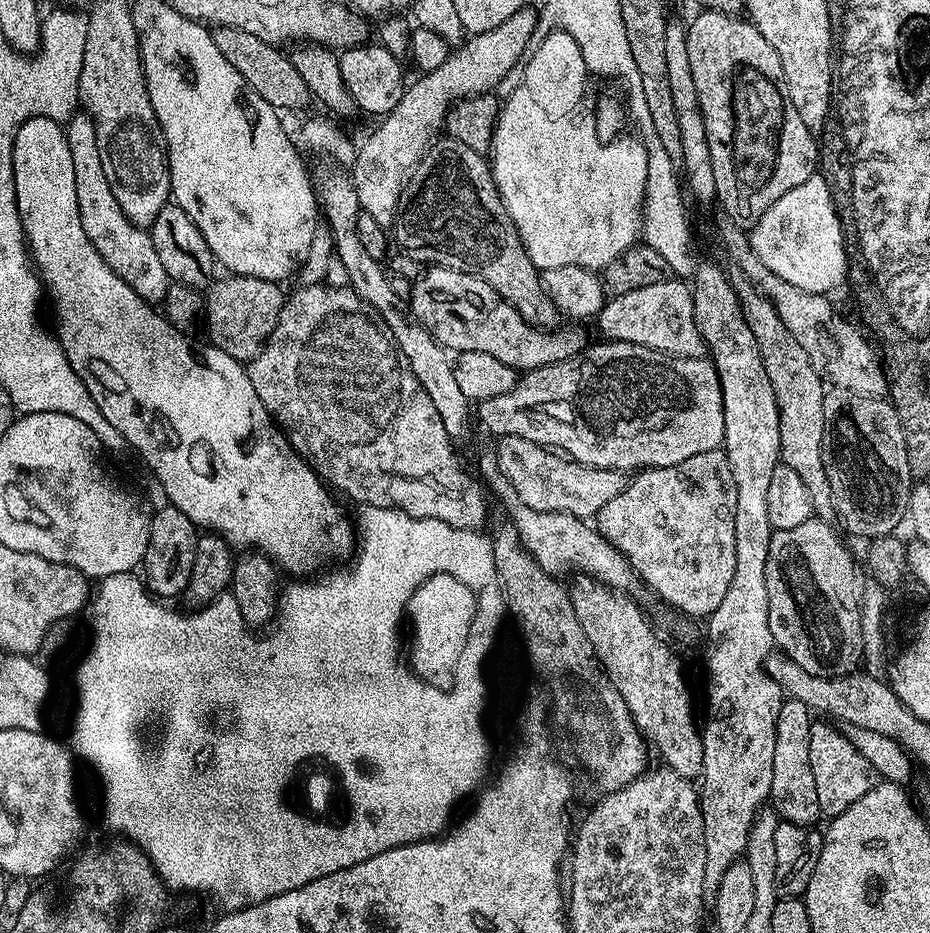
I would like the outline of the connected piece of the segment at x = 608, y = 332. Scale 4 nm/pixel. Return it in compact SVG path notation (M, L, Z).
M673 278L642 290L630 290L613 295L598 317L600 332L605 341L634 342L671 356L701 358L706 345L696 325L696 308L690 303L692 288L683 279Z

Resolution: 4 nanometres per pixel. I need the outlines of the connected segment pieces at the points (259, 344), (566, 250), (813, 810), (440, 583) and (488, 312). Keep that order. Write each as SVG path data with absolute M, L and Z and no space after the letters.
M235 274L225 277L225 280L213 279L206 292L207 339L217 348L226 350L226 354L230 354L235 360L251 362L276 329L286 303L286 292L274 280Z
M552 30L548 37L539 41L531 49L524 64L524 77L521 84L501 103L500 115L496 117L496 128L492 131L492 147L490 149L492 177L498 186L500 197L510 218L516 223L516 229L530 258L540 270L567 264L593 270L604 270L609 264L614 263L627 248L633 247L641 239L642 213L645 211L649 174L648 163L644 161L644 148L640 148L640 144L632 144L632 140L620 140L620 144L612 144L612 148L600 148L600 140L596 140L596 132L592 132L594 112L590 107L590 97L588 98L588 76L590 76L590 70L582 58L582 50L578 46L578 42L574 42L574 38L569 32Z
M781 699L774 734L770 805L783 823L803 828L815 825L815 820L822 816L818 790L814 787L814 770L810 770L810 726L813 722L813 713L801 700Z
M439 572L418 585L408 603L406 620L412 623L410 650L416 656L416 668L424 676L436 676L442 667L452 668L452 659L458 659L456 652L468 641L475 616L476 596L458 578Z
M432 266L413 283L410 311L436 341L453 353L485 352L513 370L531 370L544 364L569 360L589 347L583 327L568 326L557 332L531 324L482 278L453 268Z

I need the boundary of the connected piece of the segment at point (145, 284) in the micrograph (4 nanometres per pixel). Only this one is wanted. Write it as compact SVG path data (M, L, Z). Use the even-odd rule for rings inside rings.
M73 114L66 122L66 131L70 154L74 158L74 182L78 186L78 210L82 218L82 228L86 230L86 238L90 238L90 242L98 250L100 257L149 304L156 306L159 305L159 300L160 303L167 301L170 281L166 274L166 266L162 266L162 258L158 258L158 250L154 250L151 235L141 225L135 224L118 204L118 198L114 198L114 190L106 178L106 170L102 170L102 154L98 154L96 123L87 114Z

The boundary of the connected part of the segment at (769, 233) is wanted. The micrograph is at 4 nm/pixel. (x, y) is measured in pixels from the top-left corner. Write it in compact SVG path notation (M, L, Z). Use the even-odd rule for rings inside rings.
M813 174L810 178L806 178L806 182L802 182L802 186L794 186L794 190L786 190L786 194L782 194L782 198L778 198L778 202L774 202L774 206L770 206L770 210L766 210L766 214L762 214L762 218L751 225L750 237L754 253L758 254L758 258L762 260L780 278L784 278L791 286L798 287L799 290L804 290L812 293L831 293L831 288L836 288L841 283L845 283L848 275L848 261L850 253L844 249L844 228L840 225L842 220L841 213L837 212L836 204L832 200L832 191L823 176Z

